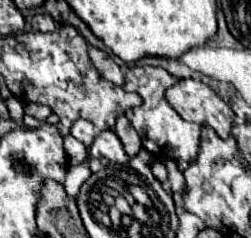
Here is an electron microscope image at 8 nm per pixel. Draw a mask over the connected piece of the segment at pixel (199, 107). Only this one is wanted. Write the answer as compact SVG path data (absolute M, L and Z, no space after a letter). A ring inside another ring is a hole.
M180 79L166 91L166 99L184 121L212 127L220 139L226 139L234 127L230 105L202 81Z

